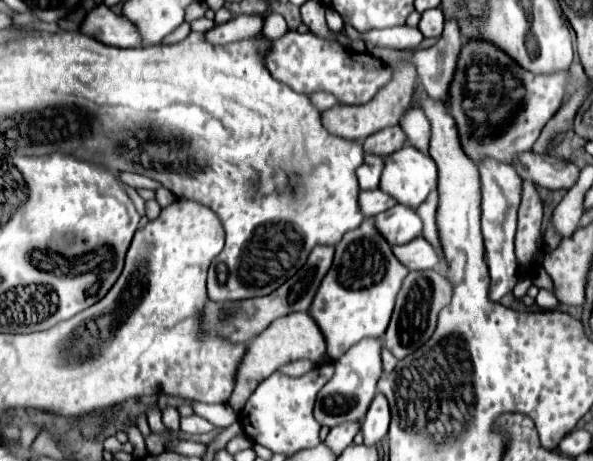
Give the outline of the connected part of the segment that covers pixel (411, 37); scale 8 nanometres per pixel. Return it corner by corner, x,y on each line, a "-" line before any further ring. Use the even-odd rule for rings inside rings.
397,26
397,28
365,32
363,38
367,38
373,44
379,44
379,46
389,46
389,48
399,48
399,50
415,50
421,44
423,34
411,26

